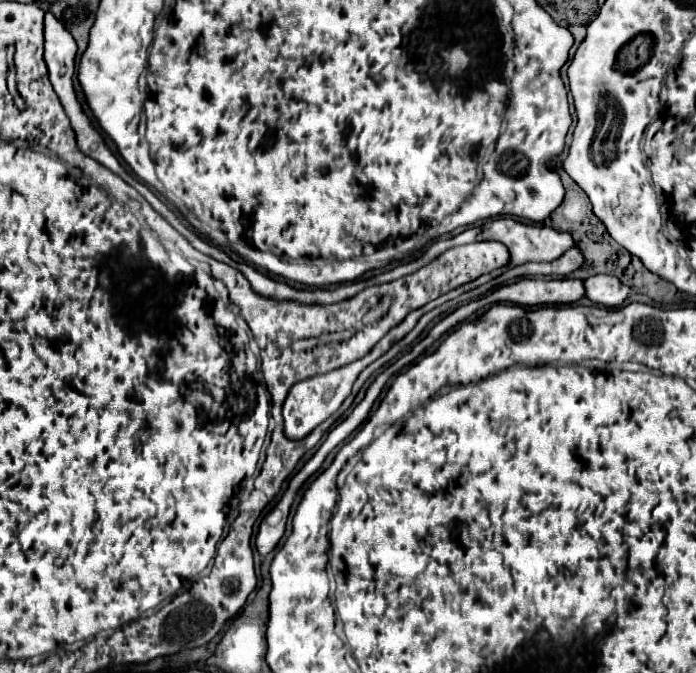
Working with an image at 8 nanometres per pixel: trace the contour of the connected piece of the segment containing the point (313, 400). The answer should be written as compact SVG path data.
M300 381L296 383L286 401L284 401L284 433L288 439L304 439L314 427L318 427L322 421L326 421L350 395L354 381Z

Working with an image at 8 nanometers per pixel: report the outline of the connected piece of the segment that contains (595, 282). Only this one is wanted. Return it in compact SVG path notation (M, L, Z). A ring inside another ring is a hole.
M594 275L586 279L584 285L586 285L586 297L604 307L620 307L630 295L630 287L622 285L612 275Z

